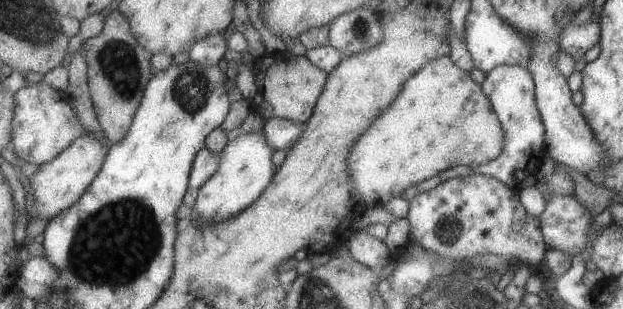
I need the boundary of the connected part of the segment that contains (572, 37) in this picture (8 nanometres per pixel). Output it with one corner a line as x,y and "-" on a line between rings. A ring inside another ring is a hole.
570,16
570,21
561,30
560,33
560,44
562,49
567,52
575,61
583,58
585,52
601,43
602,30
599,23
589,20
585,25
581,27
573,25
573,16

